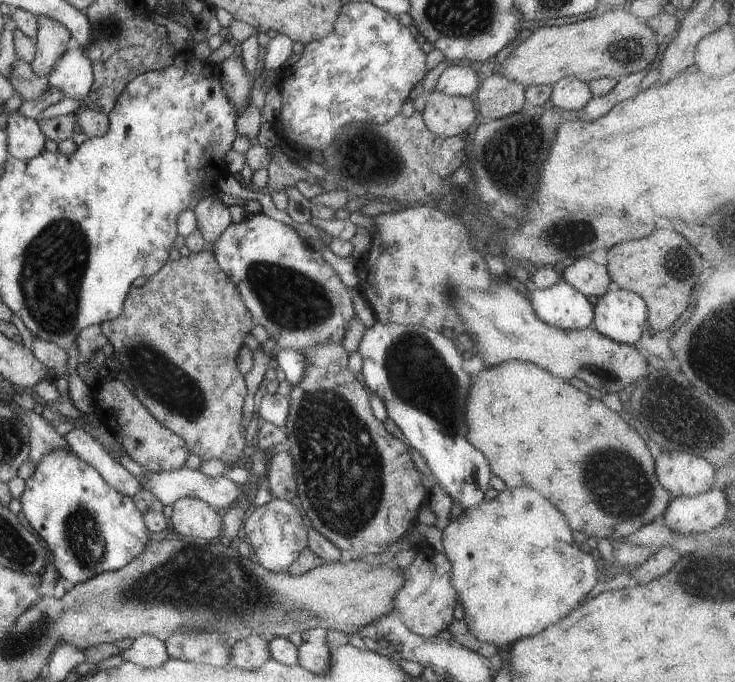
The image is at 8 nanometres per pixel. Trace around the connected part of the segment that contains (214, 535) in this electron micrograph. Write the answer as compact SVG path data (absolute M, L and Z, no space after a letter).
M193 497L176 500L170 529L190 538L209 542L220 539L223 518L210 504Z

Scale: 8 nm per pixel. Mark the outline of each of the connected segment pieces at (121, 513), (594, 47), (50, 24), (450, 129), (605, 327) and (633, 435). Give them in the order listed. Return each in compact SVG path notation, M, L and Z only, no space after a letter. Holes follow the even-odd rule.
M56 448L36 464L36 470L26 479L24 492L19 499L22 512L34 532L44 540L57 572L72 586L86 582L98 574L120 570L136 556L140 556L146 544L151 541L150 530L133 498L114 490L98 470L78 458L68 448Z
M611 9L584 21L562 26L542 26L530 32L528 36L518 40L515 49L498 68L497 74L502 74L525 86L553 85L565 76L576 77L585 83L602 77L618 79L650 66L656 58L660 39L643 19L630 14L628 10Z
M40 15L38 17L37 48L31 68L38 77L50 76L54 64L67 52L71 33L58 22Z
M433 91L428 94L427 101L423 111L424 123L437 136L465 135L476 120L476 106L469 97Z
M612 285L598 297L592 327L619 343L634 345L648 324L645 300L635 292Z
M504 362L494 368L482 370L470 390L468 390L468 404L466 404L466 422L468 422L468 441L484 454L490 464L492 474L500 477L507 487L530 487L537 490L545 499L548 499L570 522L572 530L580 530L587 536L595 536L598 540L607 538L610 542L624 540L641 526L652 522L656 517L664 517L670 501L675 497L654 474L654 458L650 456L650 450L646 442L638 436L634 428L630 428L616 412L608 410L600 400L592 400L588 393L580 391L567 380L548 372L545 368L537 367L536 364L529 362ZM630 492L636 492L638 498L632 498Z

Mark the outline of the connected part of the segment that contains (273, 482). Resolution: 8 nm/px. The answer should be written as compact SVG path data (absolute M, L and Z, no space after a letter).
M290 450L268 458L270 491L274 499L291 501L297 496L296 468Z

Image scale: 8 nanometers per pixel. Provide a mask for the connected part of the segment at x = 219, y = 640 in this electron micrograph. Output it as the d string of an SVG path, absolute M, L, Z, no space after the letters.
M180 632L164 641L169 658L211 665L228 666L232 658L232 644L220 632Z

